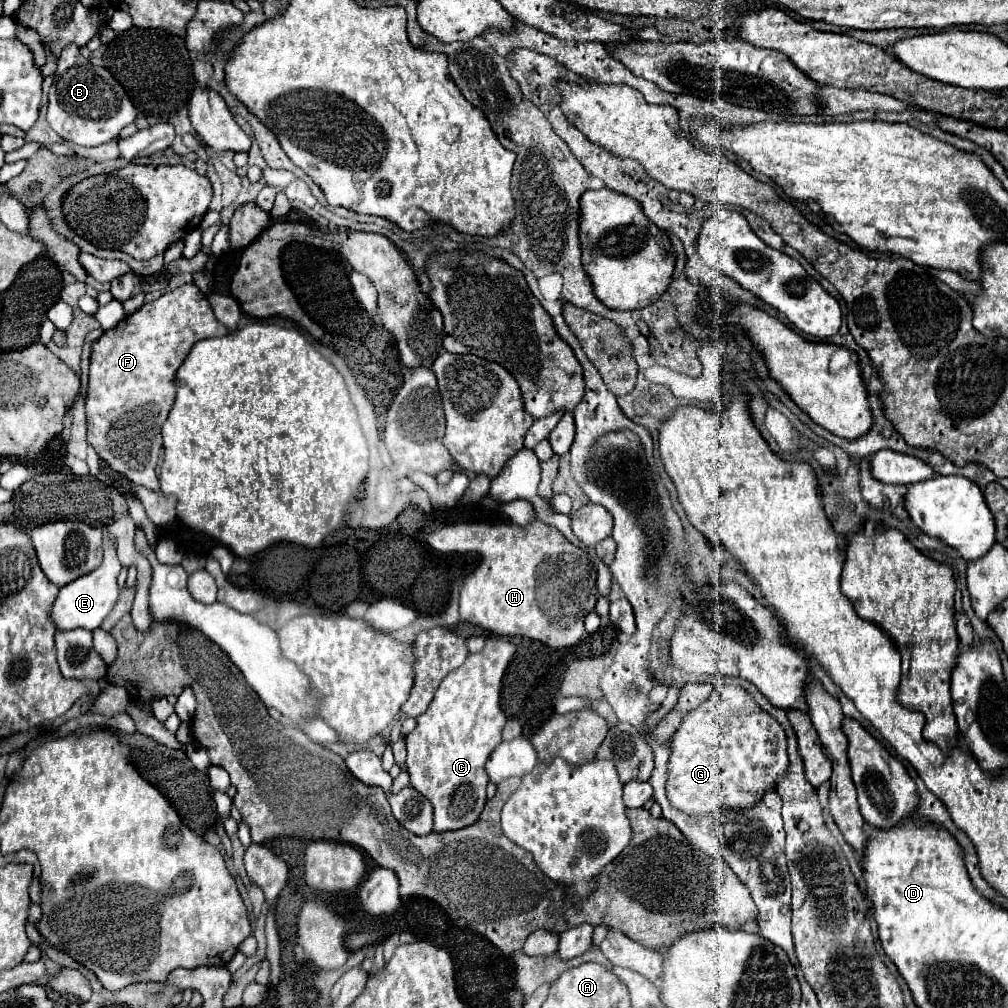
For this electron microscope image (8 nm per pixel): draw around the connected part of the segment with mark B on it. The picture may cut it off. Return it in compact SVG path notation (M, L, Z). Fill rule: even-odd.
M65 45L49 89L47 121L63 141L83 147L97 147L111 139L119 139L121 129L137 121L137 109L121 83L105 67L91 65L79 53L77 45Z

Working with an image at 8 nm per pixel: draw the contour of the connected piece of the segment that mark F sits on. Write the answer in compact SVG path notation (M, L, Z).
M185 283L161 295L157 301L145 303L141 309L119 321L117 327L103 331L103 335L91 345L89 383L87 383L87 401L85 401L87 443L95 447L97 455L113 471L119 471L135 485L143 485L155 493L159 491L155 465L157 465L159 449L163 445L161 425L165 423L167 413L173 405L173 395L175 395L175 387L171 383L173 375L197 341L209 337L223 337L223 335L227 335L227 329L213 317L207 297L197 289L195 283Z

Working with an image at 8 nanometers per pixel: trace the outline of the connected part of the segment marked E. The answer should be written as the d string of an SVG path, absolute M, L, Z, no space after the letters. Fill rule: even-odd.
M105 533L103 535L103 563L99 565L99 569L79 577L77 581L65 585L59 589L59 595L53 603L53 611L51 621L57 629L61 631L69 631L69 629L87 629L87 631L95 631L103 619L109 615L109 611L113 609L117 595L119 595L119 587L117 587L117 575L121 571L121 563L117 557L117 547L113 543L113 539Z

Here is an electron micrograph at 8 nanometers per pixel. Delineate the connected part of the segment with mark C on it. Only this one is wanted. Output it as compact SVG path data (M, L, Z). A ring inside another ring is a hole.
M489 637L483 651L473 653L467 661L449 673L445 681L439 685L435 699L429 709L417 717L417 727L407 735L407 771L411 775L411 785L423 793L433 809L435 809L435 825L433 831L453 831L473 825L483 811L485 805L485 787L489 783L487 773L483 769L491 751L501 743L501 731L505 725L505 713L499 705L499 691L503 673L515 653L515 645L503 637Z

